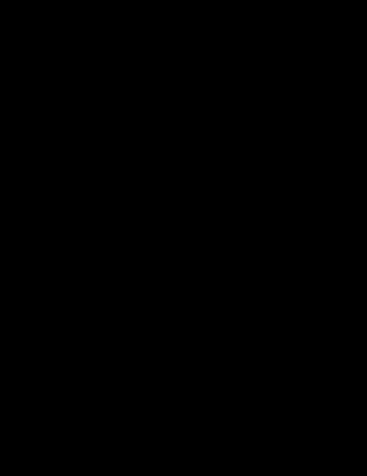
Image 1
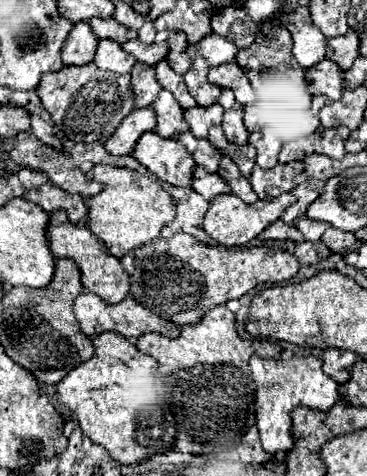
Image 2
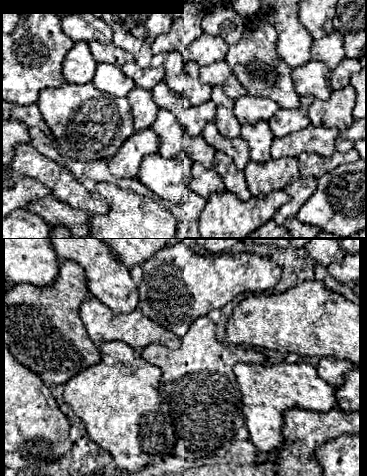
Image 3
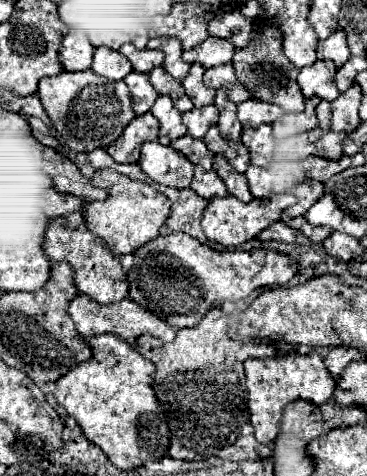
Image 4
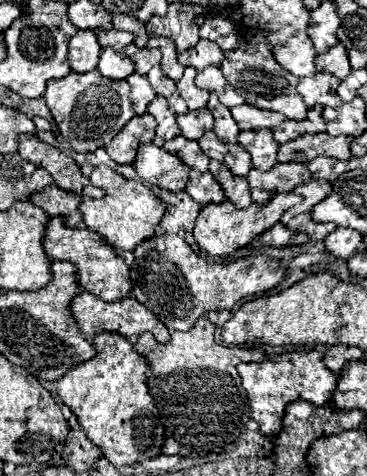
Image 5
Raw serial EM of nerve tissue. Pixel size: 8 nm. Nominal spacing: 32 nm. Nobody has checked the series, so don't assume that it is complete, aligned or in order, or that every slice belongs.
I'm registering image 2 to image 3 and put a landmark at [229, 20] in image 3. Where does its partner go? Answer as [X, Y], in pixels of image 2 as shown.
[240, 22]

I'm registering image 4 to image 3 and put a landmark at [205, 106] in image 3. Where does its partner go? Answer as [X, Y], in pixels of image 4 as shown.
[209, 109]

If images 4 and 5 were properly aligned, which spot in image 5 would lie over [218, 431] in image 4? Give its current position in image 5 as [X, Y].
[221, 427]

